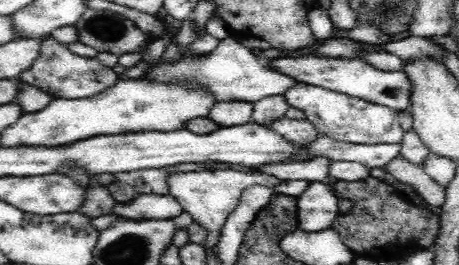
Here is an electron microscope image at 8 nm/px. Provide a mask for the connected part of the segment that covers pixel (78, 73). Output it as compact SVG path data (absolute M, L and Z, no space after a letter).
M47 37L47 40L40 40L40 43L39 58L31 64L31 68L27 68L25 72L19 74L17 81L36 86L54 99L90 98L99 92L104 92L120 79L112 67L101 64L97 57L91 58L73 54L67 46L52 37Z

